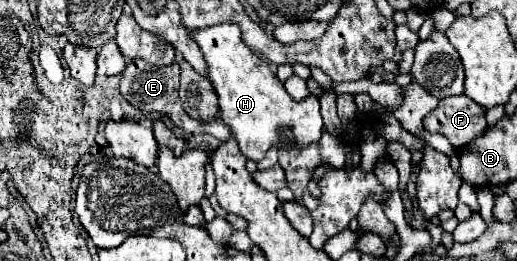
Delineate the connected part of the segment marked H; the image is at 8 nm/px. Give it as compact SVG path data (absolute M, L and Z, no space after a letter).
M213 25L209 29L193 31L193 39L209 63L209 79L221 97L219 117L231 129L231 135L237 139L239 149L247 159L257 163L271 147L285 147L285 129L293 133L293 141L299 149L311 143L319 143L323 119L317 97L311 95L301 103L293 101L277 75L269 69L267 61L241 41L241 31L237 25Z

